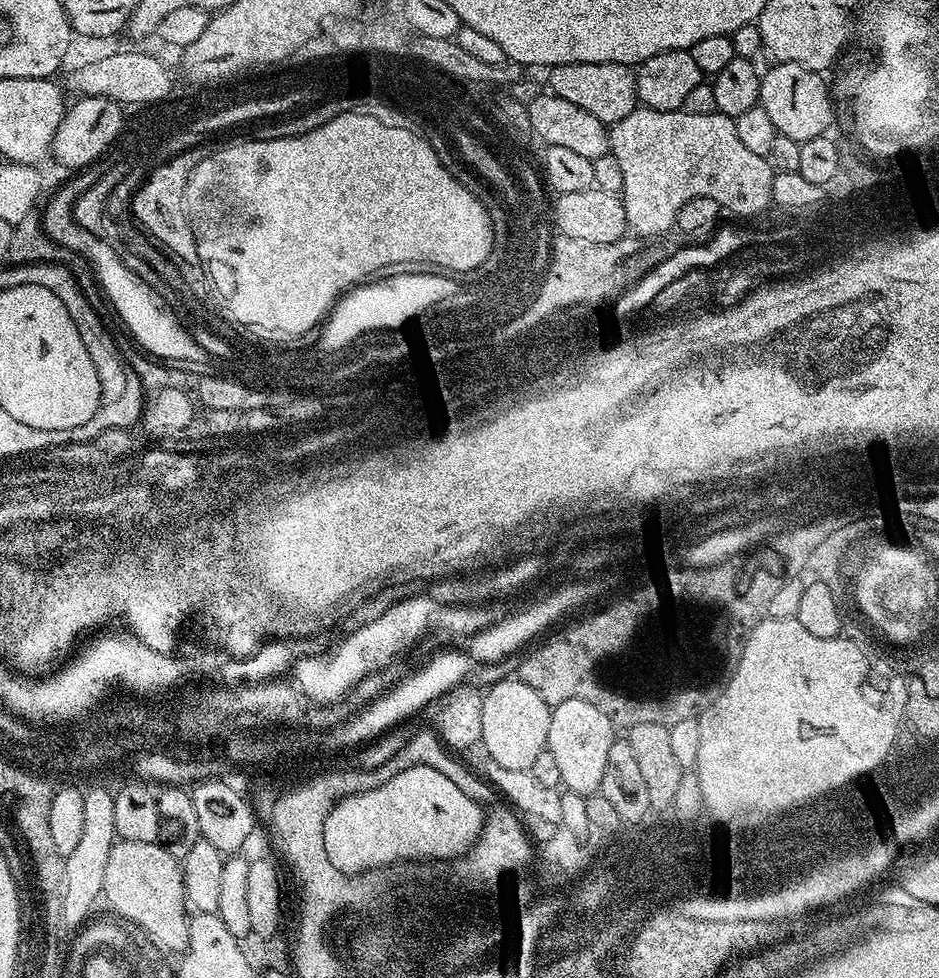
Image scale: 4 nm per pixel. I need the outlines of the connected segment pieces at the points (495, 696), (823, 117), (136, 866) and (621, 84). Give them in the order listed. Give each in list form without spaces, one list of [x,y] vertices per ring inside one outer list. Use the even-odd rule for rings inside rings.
[[[497,680],[497,684],[489,692],[483,693],[480,744],[492,755],[497,769],[506,772],[527,772],[534,766],[534,758],[538,758],[538,754],[548,747],[552,708],[522,680]]]
[[[776,62],[773,65],[769,72],[763,73],[760,82],[759,107],[770,114],[777,133],[801,142],[825,135],[827,127],[834,121],[833,97],[826,80],[824,84],[825,77],[803,64]]]
[[[129,840],[112,844],[112,858],[107,874],[108,894],[125,922],[132,923],[133,920],[156,940],[169,940],[172,944],[184,946],[188,943],[190,908],[186,903],[182,864],[162,845],[160,842],[147,844]]]
[[[570,62],[551,69],[548,84],[551,95],[566,98],[566,102],[594,114],[606,126],[617,124],[638,107],[636,74],[629,65],[618,62]]]

